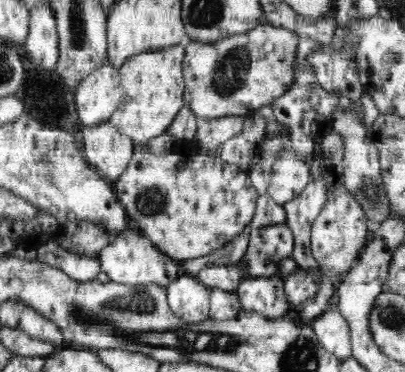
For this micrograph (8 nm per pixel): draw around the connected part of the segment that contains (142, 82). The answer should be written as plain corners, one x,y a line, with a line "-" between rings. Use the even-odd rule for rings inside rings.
179,43
127,57
120,66
119,76
124,96
109,122
135,144
147,144
151,138
165,133
185,106
183,58
184,43

